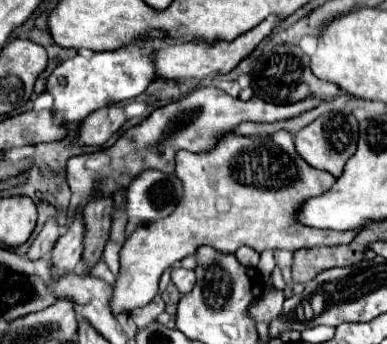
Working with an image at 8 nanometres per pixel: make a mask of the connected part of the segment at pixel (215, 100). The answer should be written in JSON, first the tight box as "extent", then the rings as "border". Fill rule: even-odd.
{"extent":[67,87,321,211],"border":[[[217,87],[197,89],[179,101],[173,101],[173,103],[167,103],[167,105],[155,109],[147,119],[143,119],[135,127],[127,129],[115,141],[115,145],[95,151],[95,153],[71,157],[67,161],[67,181],[73,191],[69,211],[75,207],[83,207],[97,193],[113,195],[119,187],[127,187],[133,181],[133,175],[139,175],[145,167],[173,173],[175,153],[179,149],[193,151],[193,153],[207,151],[209,147],[213,147],[213,143],[217,143],[217,137],[233,131],[233,127],[239,125],[241,121],[255,121],[255,123],[285,121],[285,119],[293,119],[293,117],[317,107],[319,103],[321,103],[321,99],[305,97],[297,103],[275,105],[275,103],[267,103],[257,97],[251,97],[249,101],[241,101],[241,99],[227,95],[225,91],[221,91]]]}

